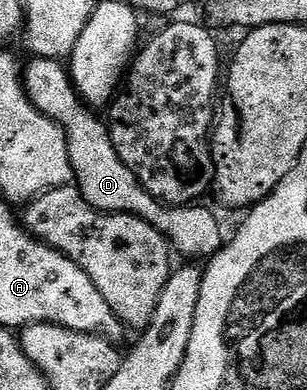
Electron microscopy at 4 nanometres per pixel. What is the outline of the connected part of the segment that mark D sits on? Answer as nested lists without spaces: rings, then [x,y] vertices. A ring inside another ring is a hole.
[[[36,57],[32,60],[22,73],[24,89],[36,109],[63,126],[74,183],[92,209],[101,213],[130,213],[144,219],[167,238],[175,252],[177,250],[182,256],[188,257],[184,259],[208,259],[219,253],[222,235],[215,215],[203,205],[168,206],[153,199],[141,186],[136,173],[118,158],[107,124],[84,104],[67,68],[63,68],[63,64],[55,58]]]

